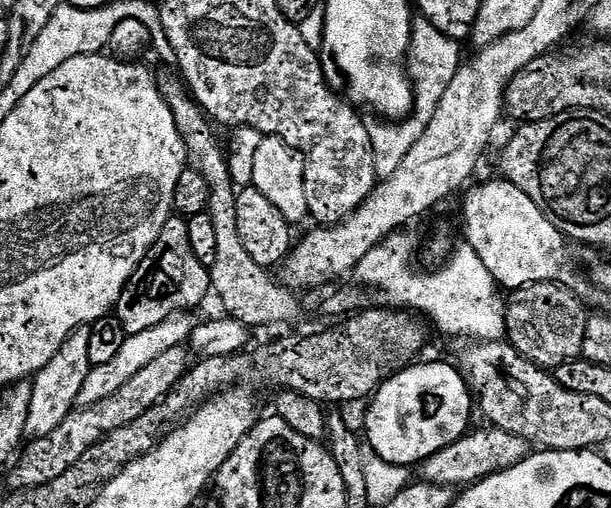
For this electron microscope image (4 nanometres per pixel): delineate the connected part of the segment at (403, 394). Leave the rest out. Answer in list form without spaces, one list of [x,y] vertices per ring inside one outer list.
[[[423,362],[405,365],[393,378],[381,382],[364,418],[371,449],[395,466],[415,467],[415,462],[422,464],[434,452],[457,442],[464,437],[465,427],[451,426],[448,418],[460,420],[474,410],[473,391],[457,367],[456,371],[444,362]]]

